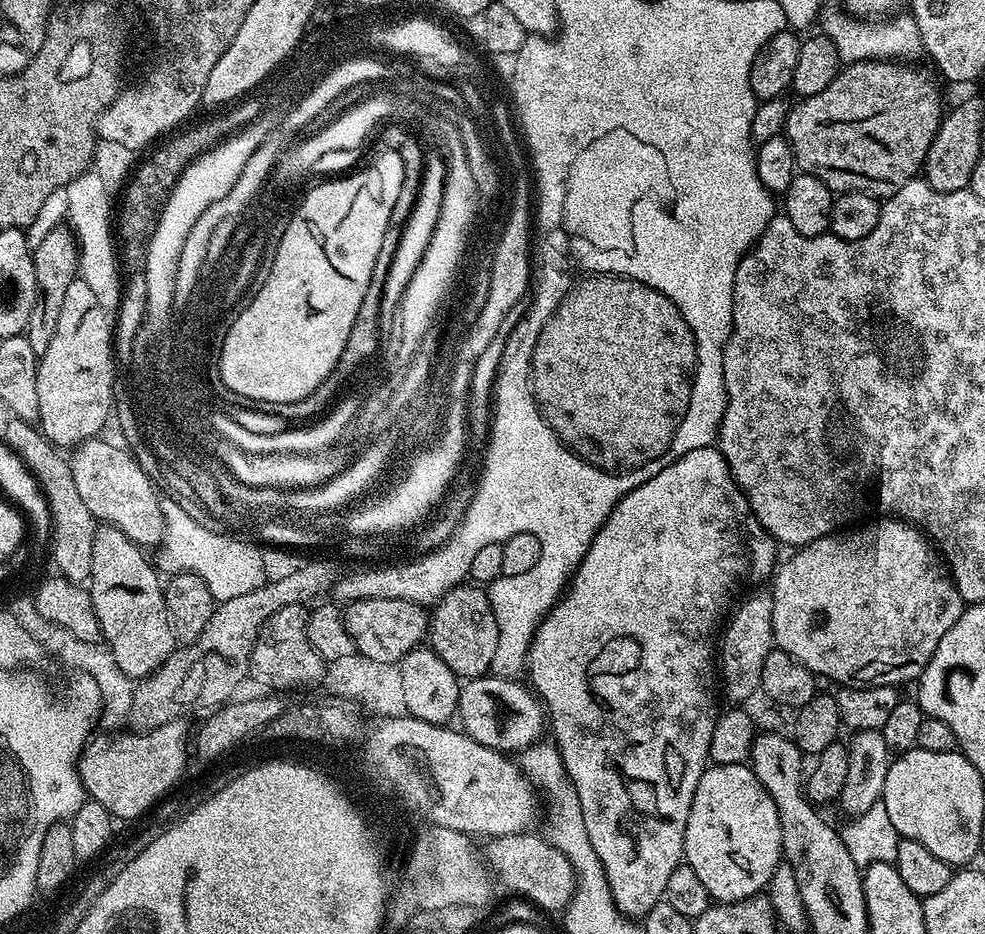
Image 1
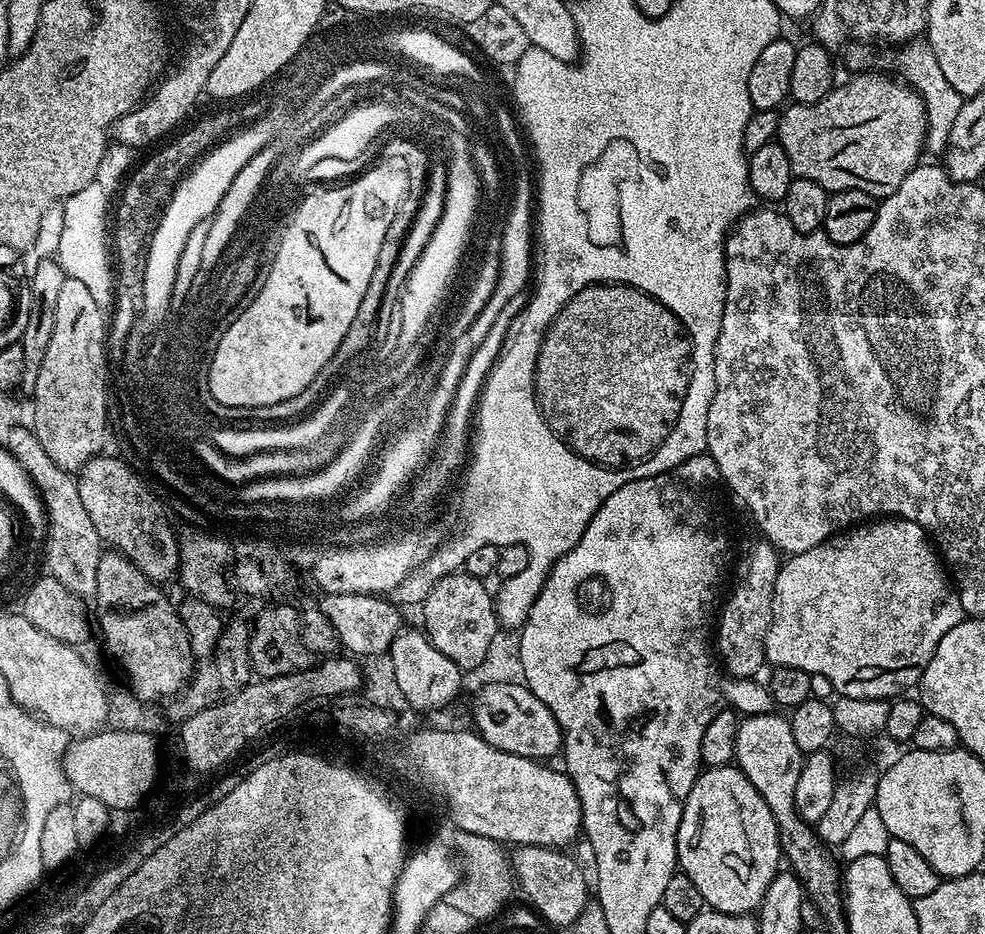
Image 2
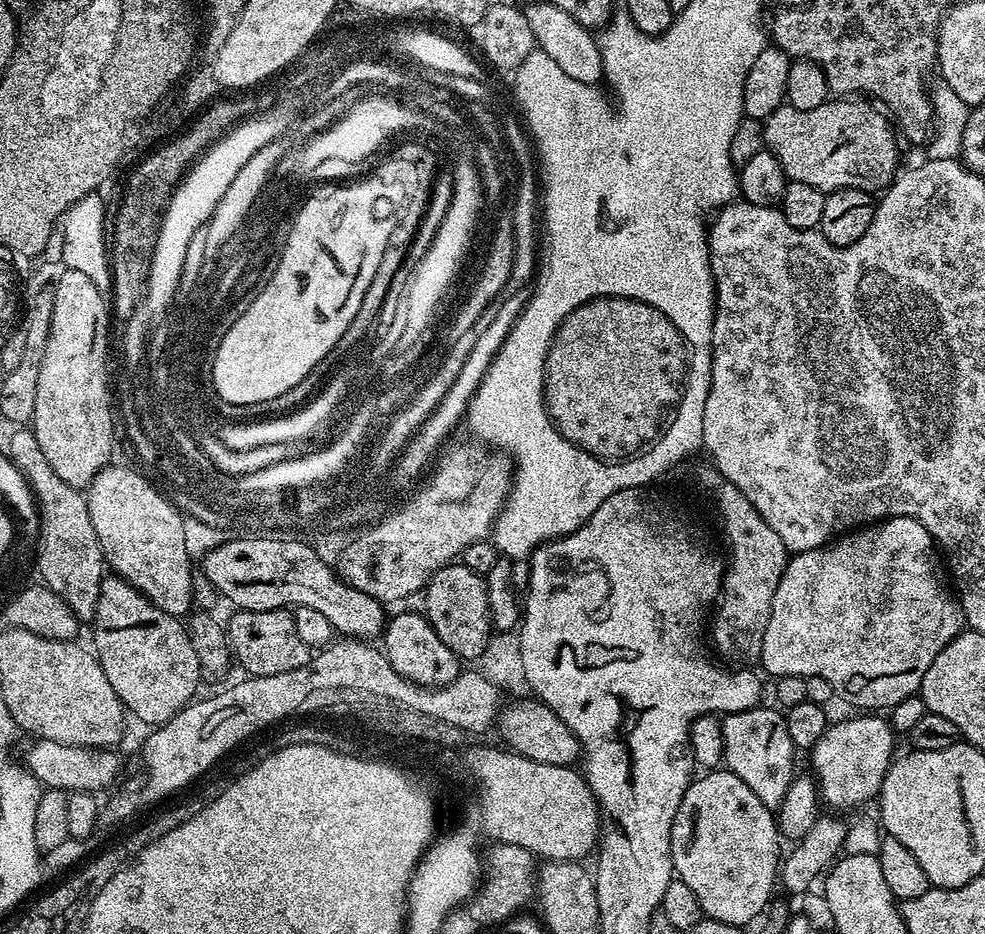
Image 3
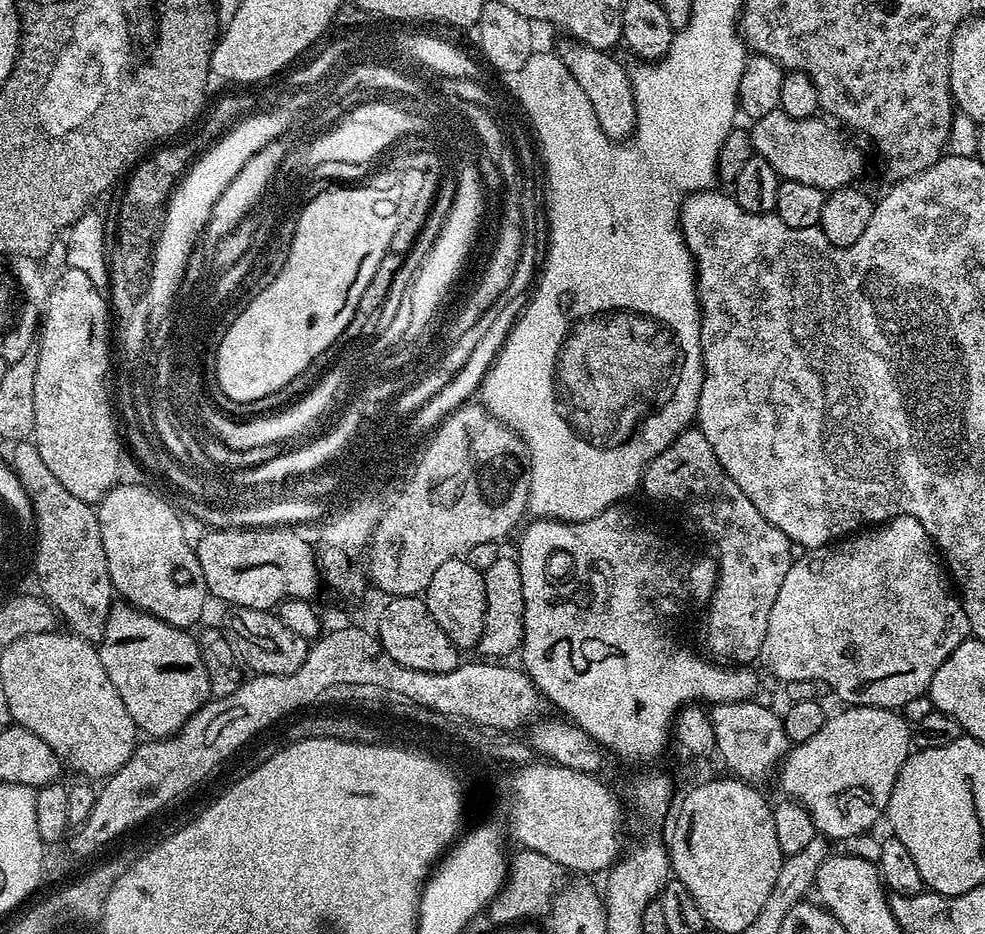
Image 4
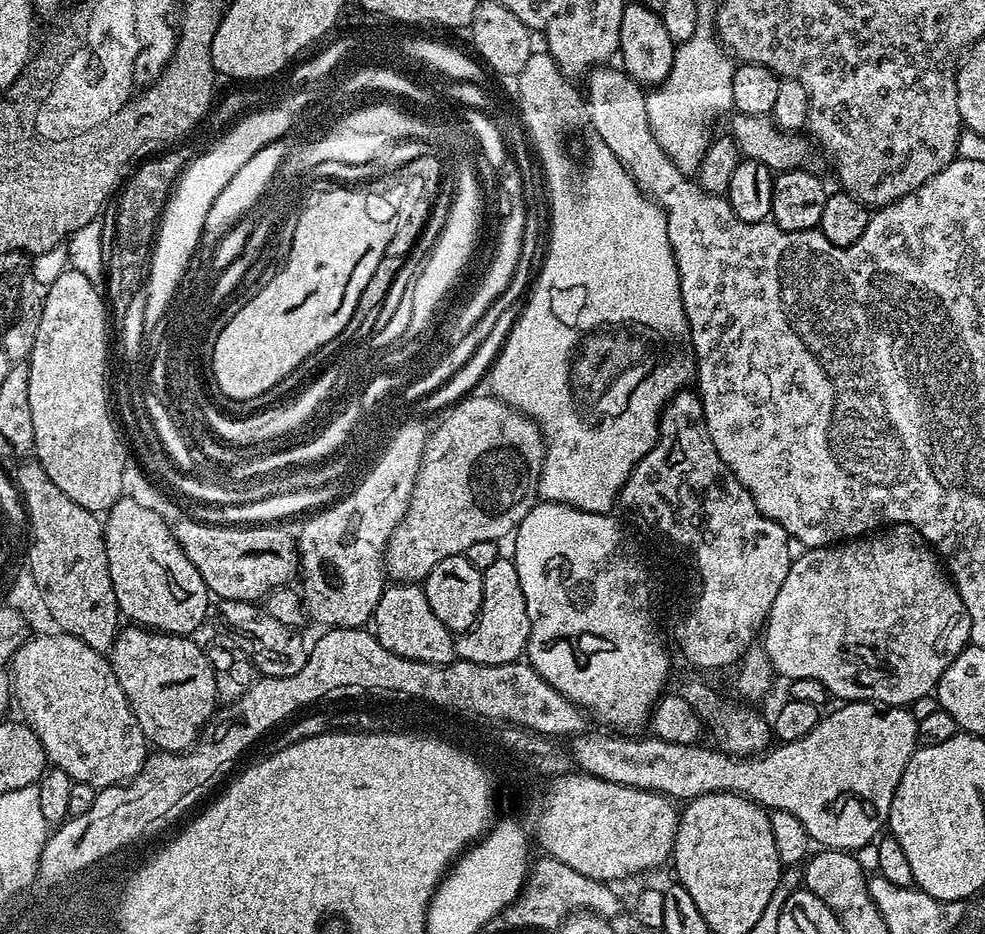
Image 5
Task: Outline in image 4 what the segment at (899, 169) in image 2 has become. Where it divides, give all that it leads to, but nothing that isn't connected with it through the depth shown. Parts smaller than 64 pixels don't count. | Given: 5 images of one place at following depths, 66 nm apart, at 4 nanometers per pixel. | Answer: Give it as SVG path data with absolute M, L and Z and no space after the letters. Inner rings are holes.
M779 107L755 120L750 133L755 155L766 158L766 162L774 166L781 180L818 186L827 194L836 188L846 188L859 181L856 179L864 172L864 156L843 136L845 133L839 127L833 126L827 119L820 119L819 115L790 118L790 114L786 114Z

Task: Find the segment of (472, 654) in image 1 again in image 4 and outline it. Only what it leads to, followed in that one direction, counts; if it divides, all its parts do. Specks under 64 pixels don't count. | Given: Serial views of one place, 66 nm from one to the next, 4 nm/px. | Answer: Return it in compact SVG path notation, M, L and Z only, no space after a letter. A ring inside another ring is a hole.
M467 558L442 562L430 578L430 586L422 594L424 604L430 610L434 622L442 626L446 638L455 648L475 649L483 636L484 615L486 614L486 586L484 573L474 570Z

